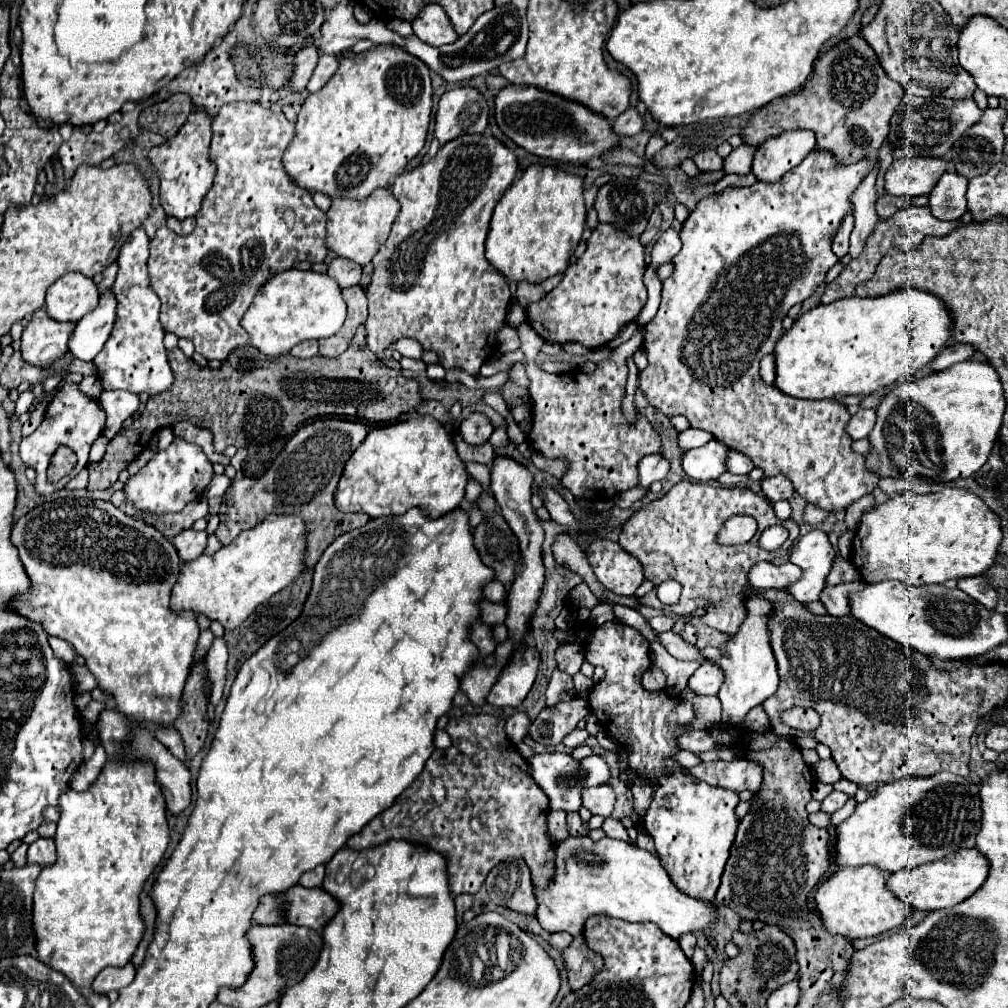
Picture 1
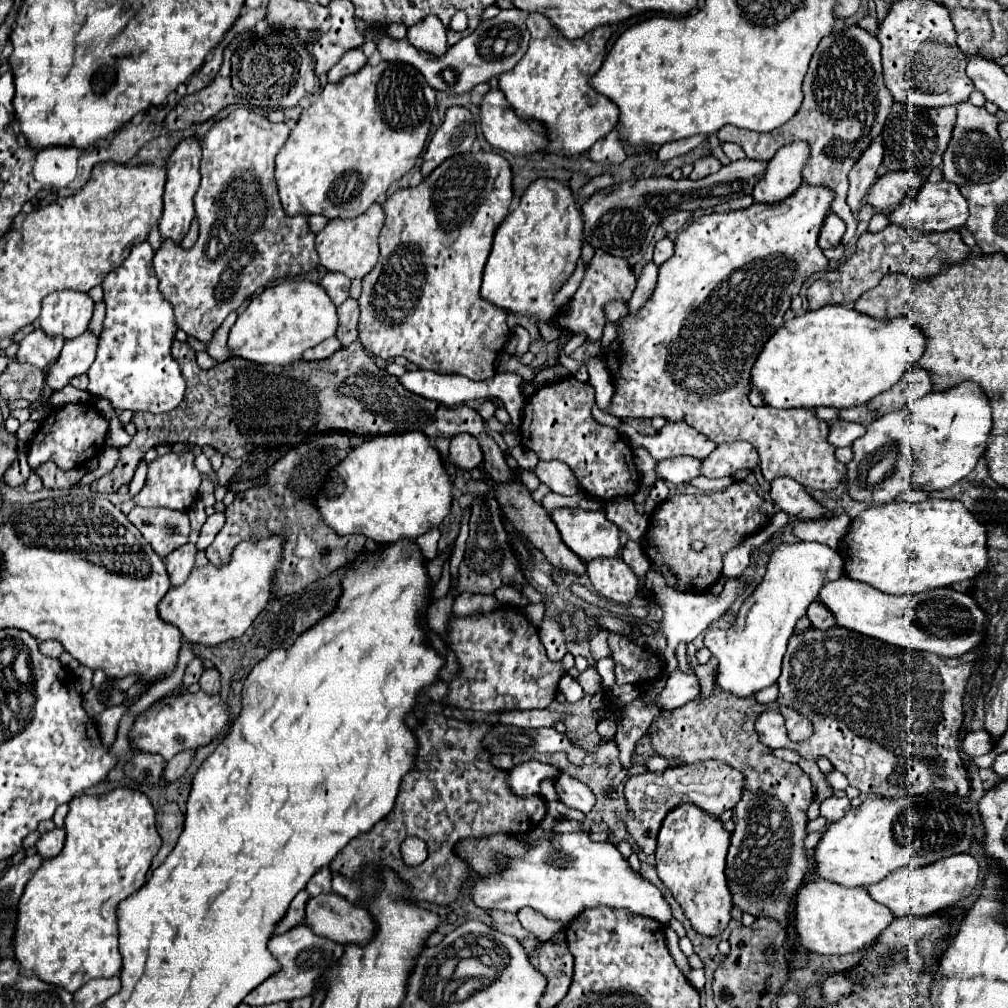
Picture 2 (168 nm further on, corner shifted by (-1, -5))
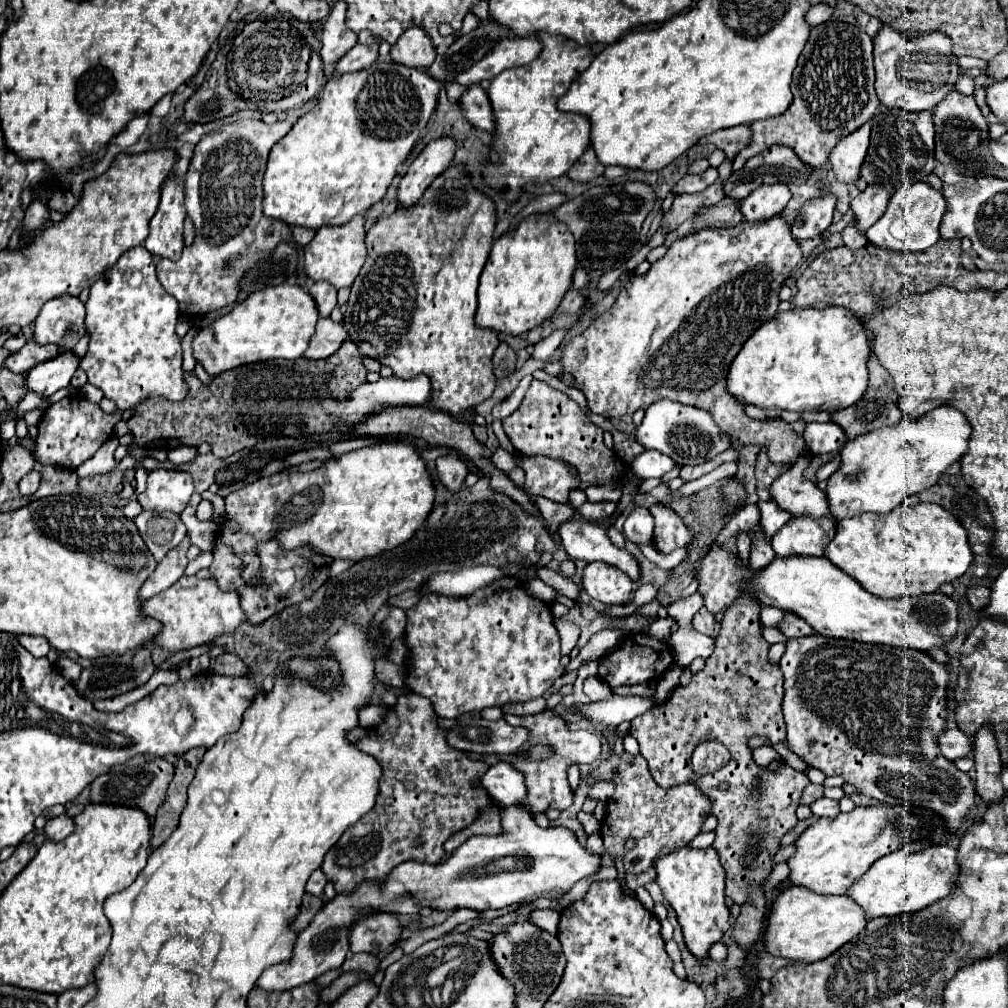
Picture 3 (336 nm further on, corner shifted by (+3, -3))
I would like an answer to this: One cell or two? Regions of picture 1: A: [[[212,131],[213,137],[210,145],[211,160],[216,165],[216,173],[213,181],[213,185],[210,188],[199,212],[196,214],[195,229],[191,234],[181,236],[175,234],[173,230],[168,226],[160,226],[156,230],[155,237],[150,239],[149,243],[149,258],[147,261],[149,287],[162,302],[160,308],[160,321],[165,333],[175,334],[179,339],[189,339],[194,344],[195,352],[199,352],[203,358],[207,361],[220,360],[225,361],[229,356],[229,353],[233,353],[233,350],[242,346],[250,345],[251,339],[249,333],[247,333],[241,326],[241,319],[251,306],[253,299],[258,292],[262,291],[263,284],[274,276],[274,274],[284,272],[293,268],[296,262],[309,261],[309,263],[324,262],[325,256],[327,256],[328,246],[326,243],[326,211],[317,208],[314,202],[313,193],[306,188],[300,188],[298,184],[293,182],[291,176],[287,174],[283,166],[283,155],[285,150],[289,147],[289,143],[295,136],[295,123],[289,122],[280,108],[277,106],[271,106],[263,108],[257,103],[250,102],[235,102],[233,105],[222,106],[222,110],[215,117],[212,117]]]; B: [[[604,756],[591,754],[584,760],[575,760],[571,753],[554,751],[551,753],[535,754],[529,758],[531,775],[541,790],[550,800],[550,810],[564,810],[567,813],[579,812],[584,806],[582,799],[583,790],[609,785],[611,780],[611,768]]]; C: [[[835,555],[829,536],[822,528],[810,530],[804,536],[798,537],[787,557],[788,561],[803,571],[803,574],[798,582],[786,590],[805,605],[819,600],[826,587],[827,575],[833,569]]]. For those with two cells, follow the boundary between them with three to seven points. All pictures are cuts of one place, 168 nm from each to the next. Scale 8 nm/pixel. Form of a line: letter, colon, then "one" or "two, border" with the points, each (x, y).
A: one
B: one
C: one

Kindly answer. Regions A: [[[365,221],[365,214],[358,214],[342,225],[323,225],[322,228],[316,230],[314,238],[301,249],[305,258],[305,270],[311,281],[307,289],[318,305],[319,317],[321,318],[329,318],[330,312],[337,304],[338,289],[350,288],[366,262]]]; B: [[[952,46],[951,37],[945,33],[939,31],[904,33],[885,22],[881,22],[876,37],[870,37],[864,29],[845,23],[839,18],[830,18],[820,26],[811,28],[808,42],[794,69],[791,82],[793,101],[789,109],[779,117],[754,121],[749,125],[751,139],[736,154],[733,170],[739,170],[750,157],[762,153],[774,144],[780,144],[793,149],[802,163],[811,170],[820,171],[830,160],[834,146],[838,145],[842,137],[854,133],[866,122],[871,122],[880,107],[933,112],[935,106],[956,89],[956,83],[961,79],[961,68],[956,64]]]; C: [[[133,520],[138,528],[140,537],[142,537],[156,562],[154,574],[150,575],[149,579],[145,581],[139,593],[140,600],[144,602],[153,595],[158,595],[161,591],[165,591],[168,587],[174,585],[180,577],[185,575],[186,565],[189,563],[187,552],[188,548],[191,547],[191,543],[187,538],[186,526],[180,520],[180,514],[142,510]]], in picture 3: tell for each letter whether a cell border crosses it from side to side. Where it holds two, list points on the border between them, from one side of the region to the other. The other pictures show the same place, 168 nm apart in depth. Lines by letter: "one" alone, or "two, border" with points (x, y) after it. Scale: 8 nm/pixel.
A: two, border (311, 281), (327, 280), (338, 288)
B: two, border (873, 37), (872, 64), (874, 69), (874, 90), (882, 105)
C: two, border (186, 538), (174, 546), (156, 563)

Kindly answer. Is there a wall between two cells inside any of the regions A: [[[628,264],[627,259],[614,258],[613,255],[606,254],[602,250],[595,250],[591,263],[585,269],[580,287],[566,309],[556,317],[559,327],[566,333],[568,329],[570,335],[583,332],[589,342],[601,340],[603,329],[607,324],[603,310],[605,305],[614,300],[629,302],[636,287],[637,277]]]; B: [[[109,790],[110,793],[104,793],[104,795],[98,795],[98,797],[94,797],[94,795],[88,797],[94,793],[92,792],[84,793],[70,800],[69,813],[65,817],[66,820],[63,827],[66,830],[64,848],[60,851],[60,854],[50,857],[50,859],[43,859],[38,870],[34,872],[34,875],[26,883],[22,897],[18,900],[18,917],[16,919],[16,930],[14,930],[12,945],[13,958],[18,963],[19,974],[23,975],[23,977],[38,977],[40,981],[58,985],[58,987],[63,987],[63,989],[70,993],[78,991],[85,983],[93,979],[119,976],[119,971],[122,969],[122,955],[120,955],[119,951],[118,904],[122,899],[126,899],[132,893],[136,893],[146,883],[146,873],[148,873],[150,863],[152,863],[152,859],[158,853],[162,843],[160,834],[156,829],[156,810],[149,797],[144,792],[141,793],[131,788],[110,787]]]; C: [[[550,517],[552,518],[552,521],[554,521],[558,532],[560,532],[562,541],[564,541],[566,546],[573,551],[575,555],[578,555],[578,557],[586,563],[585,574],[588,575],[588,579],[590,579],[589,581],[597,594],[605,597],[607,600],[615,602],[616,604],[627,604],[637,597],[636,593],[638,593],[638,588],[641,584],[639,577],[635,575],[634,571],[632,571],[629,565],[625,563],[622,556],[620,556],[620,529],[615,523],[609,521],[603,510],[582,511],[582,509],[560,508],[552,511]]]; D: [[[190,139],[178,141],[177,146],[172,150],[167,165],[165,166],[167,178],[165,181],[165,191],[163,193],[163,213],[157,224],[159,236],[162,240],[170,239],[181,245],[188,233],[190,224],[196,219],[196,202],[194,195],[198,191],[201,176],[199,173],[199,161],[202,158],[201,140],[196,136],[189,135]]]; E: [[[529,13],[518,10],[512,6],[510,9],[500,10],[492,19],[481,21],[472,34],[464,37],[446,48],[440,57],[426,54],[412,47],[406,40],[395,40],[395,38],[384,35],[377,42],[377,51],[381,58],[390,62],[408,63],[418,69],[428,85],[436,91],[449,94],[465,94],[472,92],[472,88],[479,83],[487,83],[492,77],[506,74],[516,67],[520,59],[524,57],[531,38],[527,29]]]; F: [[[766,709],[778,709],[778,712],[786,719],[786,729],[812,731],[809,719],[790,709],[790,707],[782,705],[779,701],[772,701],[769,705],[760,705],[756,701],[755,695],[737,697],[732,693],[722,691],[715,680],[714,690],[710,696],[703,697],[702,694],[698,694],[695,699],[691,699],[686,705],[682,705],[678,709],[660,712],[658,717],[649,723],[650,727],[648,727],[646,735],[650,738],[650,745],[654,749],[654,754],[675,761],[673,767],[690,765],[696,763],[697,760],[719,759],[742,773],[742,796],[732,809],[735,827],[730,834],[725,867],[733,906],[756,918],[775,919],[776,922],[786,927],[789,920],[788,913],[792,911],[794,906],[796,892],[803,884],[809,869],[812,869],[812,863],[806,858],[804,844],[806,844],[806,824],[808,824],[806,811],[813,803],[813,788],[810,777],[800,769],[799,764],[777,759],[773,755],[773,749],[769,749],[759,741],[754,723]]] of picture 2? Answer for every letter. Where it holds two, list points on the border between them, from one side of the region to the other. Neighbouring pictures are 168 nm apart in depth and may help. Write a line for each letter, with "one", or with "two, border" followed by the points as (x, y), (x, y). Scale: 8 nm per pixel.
A: one
B: one
C: two, border (619, 556), (598, 556), (586, 563)
D: one
E: one
F: one

